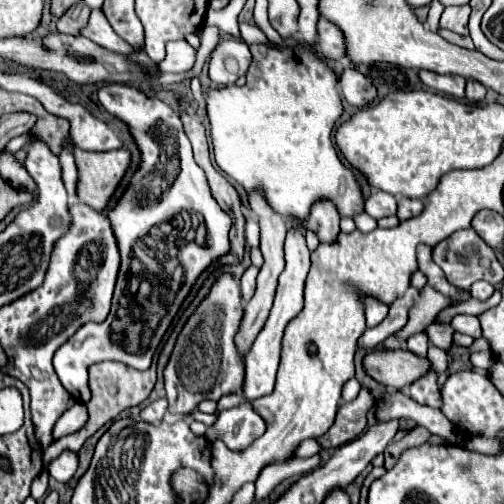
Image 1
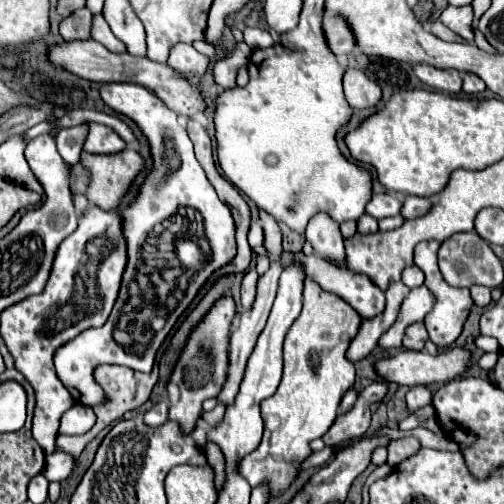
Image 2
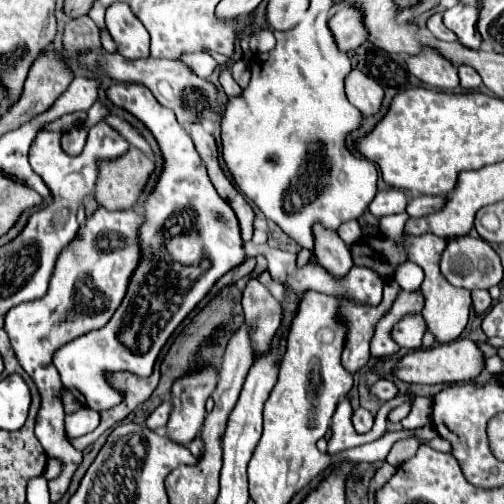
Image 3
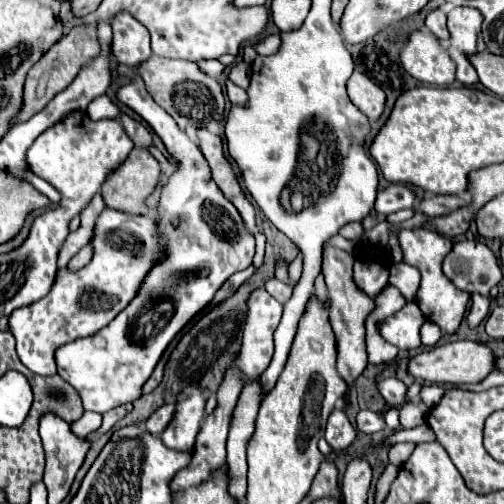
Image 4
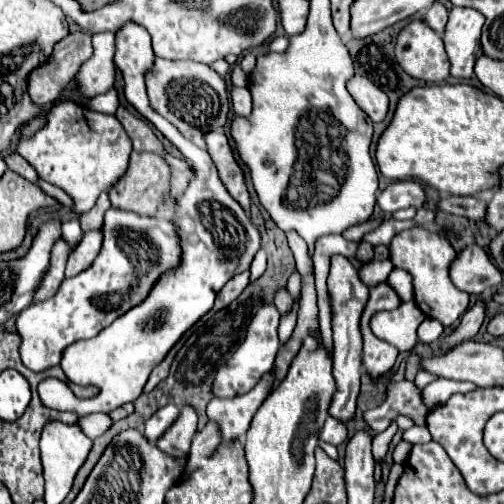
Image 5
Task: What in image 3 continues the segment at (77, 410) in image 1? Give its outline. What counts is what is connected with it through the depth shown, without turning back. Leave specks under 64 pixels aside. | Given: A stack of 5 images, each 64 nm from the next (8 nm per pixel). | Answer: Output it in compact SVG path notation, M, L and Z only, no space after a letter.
M82 406L80 412L72 412L72 416L66 416L64 430L68 432L70 438L78 438L78 436L92 432L98 426L98 422L100 422L98 412Z

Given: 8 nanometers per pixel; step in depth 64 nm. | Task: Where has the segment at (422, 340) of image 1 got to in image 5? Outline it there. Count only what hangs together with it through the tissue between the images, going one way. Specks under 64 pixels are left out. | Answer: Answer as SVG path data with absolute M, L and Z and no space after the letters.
M402 302L400 308L392 312L376 314L370 322L370 328L378 338L396 346L400 352L406 352L418 344L416 330L424 318L426 316L420 312L420 308L416 308L414 302Z

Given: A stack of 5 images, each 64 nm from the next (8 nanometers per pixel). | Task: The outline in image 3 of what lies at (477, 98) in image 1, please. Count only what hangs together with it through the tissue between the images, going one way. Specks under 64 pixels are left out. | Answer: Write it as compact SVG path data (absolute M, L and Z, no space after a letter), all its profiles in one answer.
M460 66L458 72L460 72L460 86L464 90L478 90L482 86L482 78L480 78L480 74L474 68Z

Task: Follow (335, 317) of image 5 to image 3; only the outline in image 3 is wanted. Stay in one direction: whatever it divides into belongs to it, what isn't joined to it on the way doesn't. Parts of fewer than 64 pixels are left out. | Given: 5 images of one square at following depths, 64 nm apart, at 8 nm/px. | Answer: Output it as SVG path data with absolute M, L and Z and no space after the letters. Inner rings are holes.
M316 224L314 254L320 260L320 264L336 276L346 274L354 266L348 246L338 236L338 232L328 232L328 228L320 228L320 224ZM340 300L340 310L348 326L348 338L342 352L342 364L350 372L358 372L370 358L368 352L368 340L372 340L372 324L384 316L384 308L370 308L370 306L358 306L354 302Z

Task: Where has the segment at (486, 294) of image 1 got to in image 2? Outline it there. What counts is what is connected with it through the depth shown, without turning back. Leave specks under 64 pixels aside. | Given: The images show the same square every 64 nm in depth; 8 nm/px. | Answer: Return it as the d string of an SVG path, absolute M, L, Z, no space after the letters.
M472 286L470 292L472 292L472 298L474 298L474 304L476 306L488 306L490 304L490 288Z

